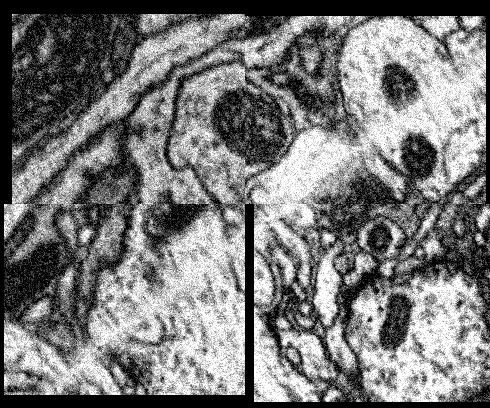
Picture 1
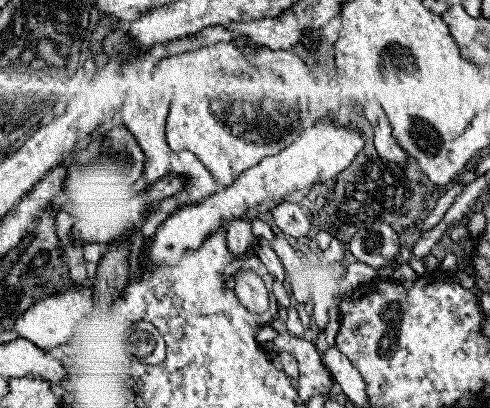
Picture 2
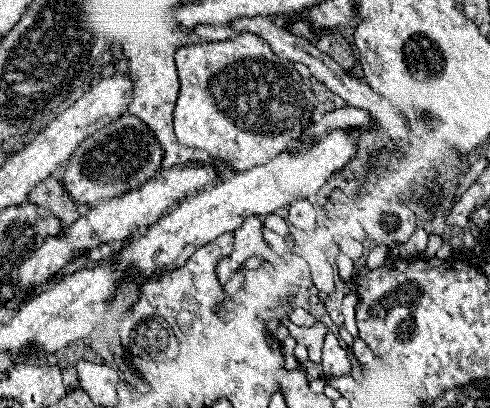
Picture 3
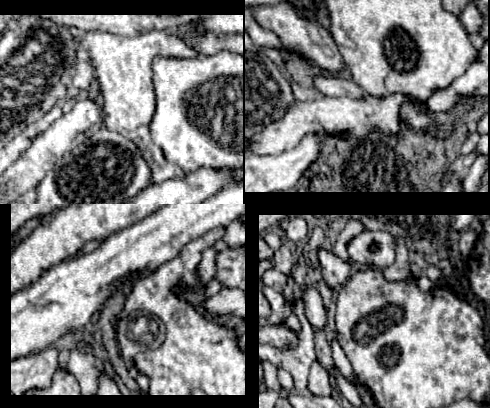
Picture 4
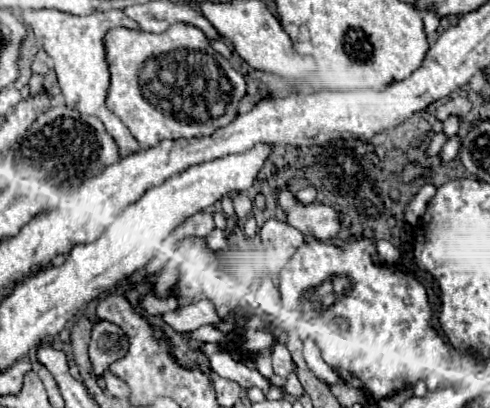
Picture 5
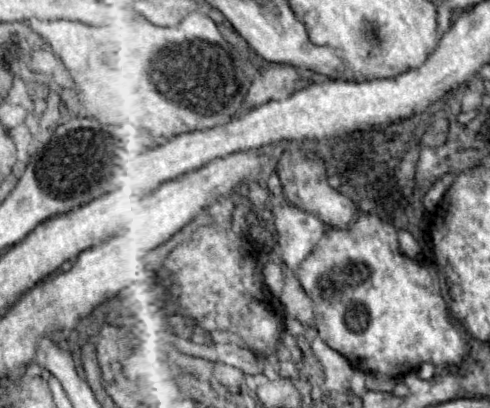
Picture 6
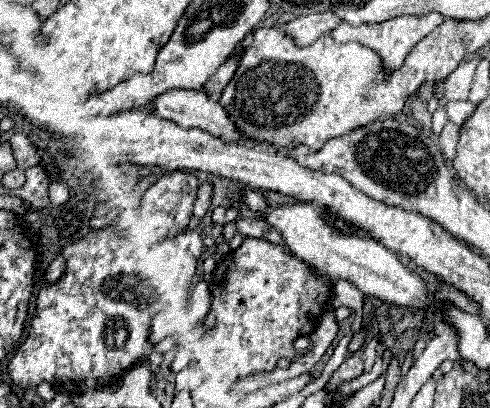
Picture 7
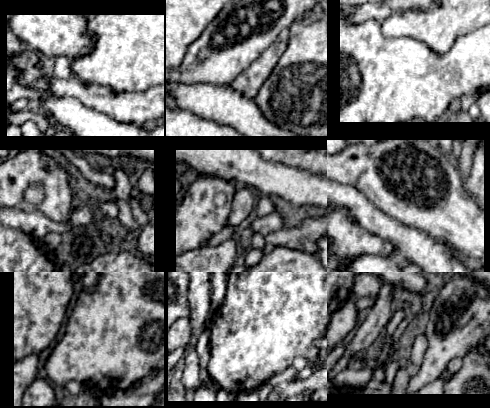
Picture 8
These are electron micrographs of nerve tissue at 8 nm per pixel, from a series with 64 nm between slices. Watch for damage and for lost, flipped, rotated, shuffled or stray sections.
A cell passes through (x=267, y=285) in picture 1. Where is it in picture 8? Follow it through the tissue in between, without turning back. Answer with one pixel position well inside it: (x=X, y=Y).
(x=282, y=293)

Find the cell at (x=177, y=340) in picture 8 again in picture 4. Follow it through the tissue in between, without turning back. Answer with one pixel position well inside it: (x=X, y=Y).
(x=317, y=314)

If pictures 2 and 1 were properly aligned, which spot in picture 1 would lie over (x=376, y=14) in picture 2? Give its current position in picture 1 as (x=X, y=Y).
(x=375, y=33)

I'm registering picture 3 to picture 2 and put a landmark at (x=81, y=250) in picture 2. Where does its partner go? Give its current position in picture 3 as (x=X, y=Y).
(x=91, y=245)

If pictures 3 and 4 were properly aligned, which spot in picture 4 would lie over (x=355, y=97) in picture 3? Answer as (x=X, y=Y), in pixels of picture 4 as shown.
(x=335, y=90)

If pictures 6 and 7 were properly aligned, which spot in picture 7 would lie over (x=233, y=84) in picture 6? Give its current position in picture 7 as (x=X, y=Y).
(x=233, y=109)

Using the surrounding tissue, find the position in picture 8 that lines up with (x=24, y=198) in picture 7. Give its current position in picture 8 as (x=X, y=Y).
(x=43, y=213)

